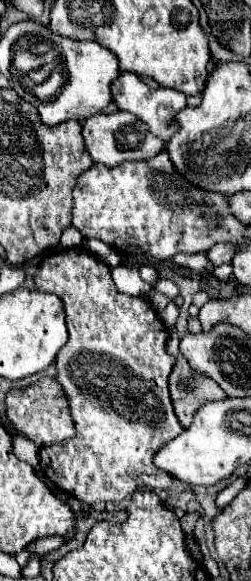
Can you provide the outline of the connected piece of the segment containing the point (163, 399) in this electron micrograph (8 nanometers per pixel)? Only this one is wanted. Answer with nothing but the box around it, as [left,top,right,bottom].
[33,246,181,504]

